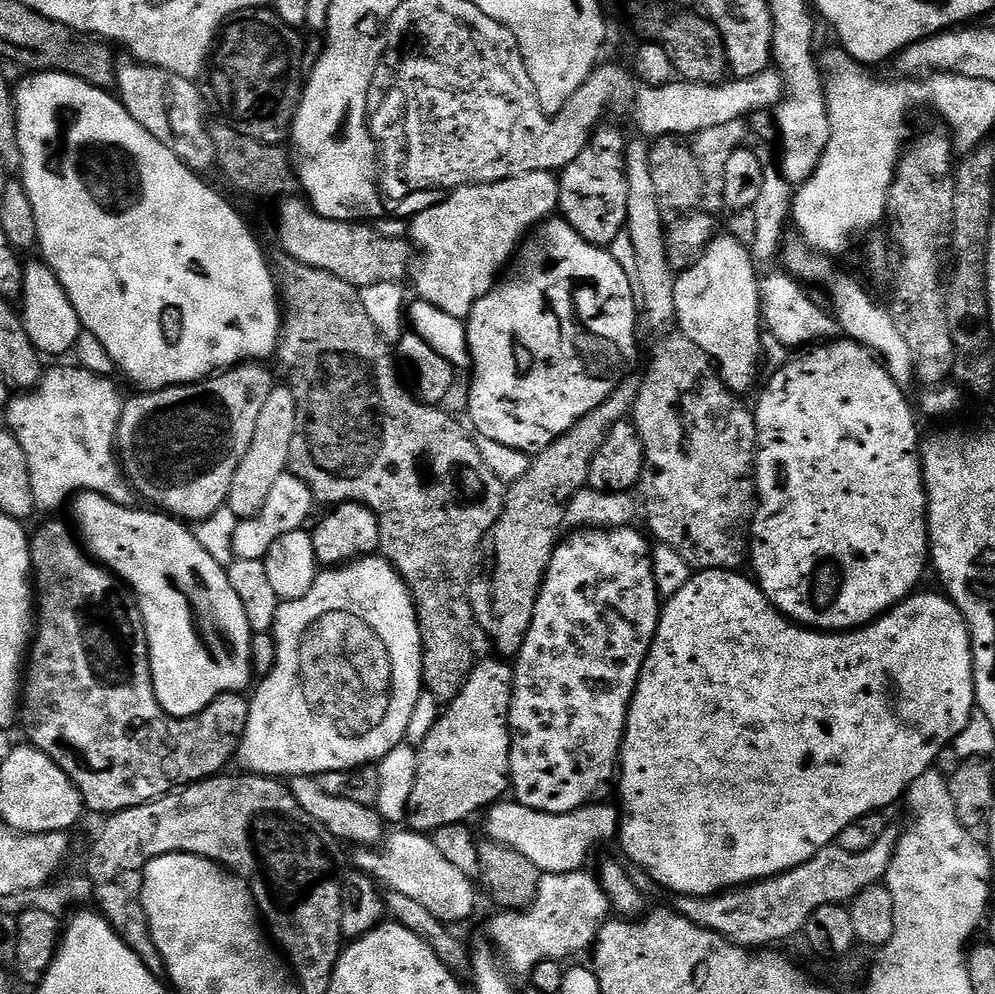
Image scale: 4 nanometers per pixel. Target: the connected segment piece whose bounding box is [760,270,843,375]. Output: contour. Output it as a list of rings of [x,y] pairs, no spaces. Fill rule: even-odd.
[[[787,271],[772,272],[760,280],[760,311],[766,329],[760,334],[760,351],[765,371],[772,375],[790,359],[787,348],[806,348],[839,339],[843,332],[840,323],[825,308],[814,302],[805,288]]]

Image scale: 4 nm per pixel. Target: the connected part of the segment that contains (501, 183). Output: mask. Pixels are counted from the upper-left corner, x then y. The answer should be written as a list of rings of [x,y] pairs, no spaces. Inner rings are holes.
[[[556,172],[518,173],[504,179],[464,184],[461,188],[451,189],[445,196],[448,196],[445,200],[422,209],[412,220],[411,243],[424,251],[424,257],[414,264],[415,295],[430,302],[430,306],[438,306],[438,310],[446,310],[446,314],[454,314],[454,318],[464,320],[479,300],[496,287],[498,277],[515,257],[525,237],[559,209],[560,182]]]

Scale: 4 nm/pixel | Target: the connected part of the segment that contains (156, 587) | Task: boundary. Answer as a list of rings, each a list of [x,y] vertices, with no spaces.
[[[78,492],[71,501],[70,509],[76,515],[75,527],[87,555],[136,593],[148,635],[152,685],[162,710],[167,716],[177,718],[196,716],[210,706],[214,698],[227,692],[243,693],[244,687],[253,683],[254,633],[250,622],[246,622],[246,610],[242,610],[238,594],[234,594],[234,586],[230,586],[225,565],[214,562],[214,558],[206,554],[195,531],[171,514],[160,510],[143,512],[140,508],[127,508],[126,505],[98,492]]]

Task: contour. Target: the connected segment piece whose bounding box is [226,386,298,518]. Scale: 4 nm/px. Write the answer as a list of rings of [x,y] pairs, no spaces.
[[[273,387],[270,398],[266,398],[262,406],[258,426],[254,426],[254,442],[250,442],[250,450],[246,450],[246,458],[238,462],[234,482],[230,482],[226,506],[234,510],[237,518],[259,514],[262,506],[266,506],[266,498],[270,498],[270,490],[274,490],[274,482],[278,482],[278,478],[289,471],[290,446],[294,442],[297,426],[298,402],[291,387]]]

